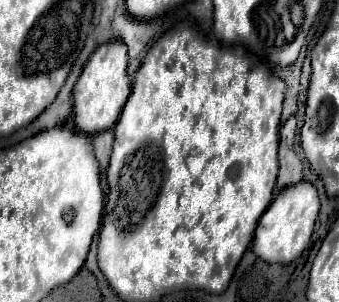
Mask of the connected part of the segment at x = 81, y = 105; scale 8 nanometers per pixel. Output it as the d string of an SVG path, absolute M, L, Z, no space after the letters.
M119 39L103 43L95 49L91 61L85 63L83 73L73 89L73 121L77 109L77 127L83 133L95 135L107 131L117 123L129 95L131 95L131 83L127 77L127 45Z

